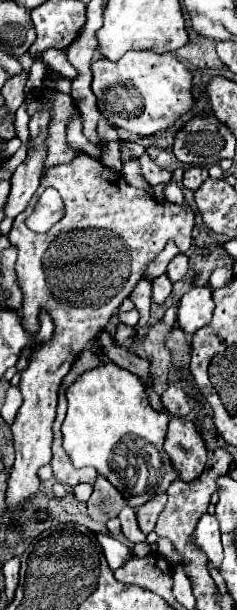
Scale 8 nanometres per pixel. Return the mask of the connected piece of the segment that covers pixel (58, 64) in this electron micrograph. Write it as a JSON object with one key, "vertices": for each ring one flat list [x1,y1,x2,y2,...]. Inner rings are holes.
{"vertices":[[51,48,43,52,39,58,49,64,52,70,59,73,61,72,63,76,69,78,70,80,75,79,75,76,77,76,77,71,67,60,64,50]]}

